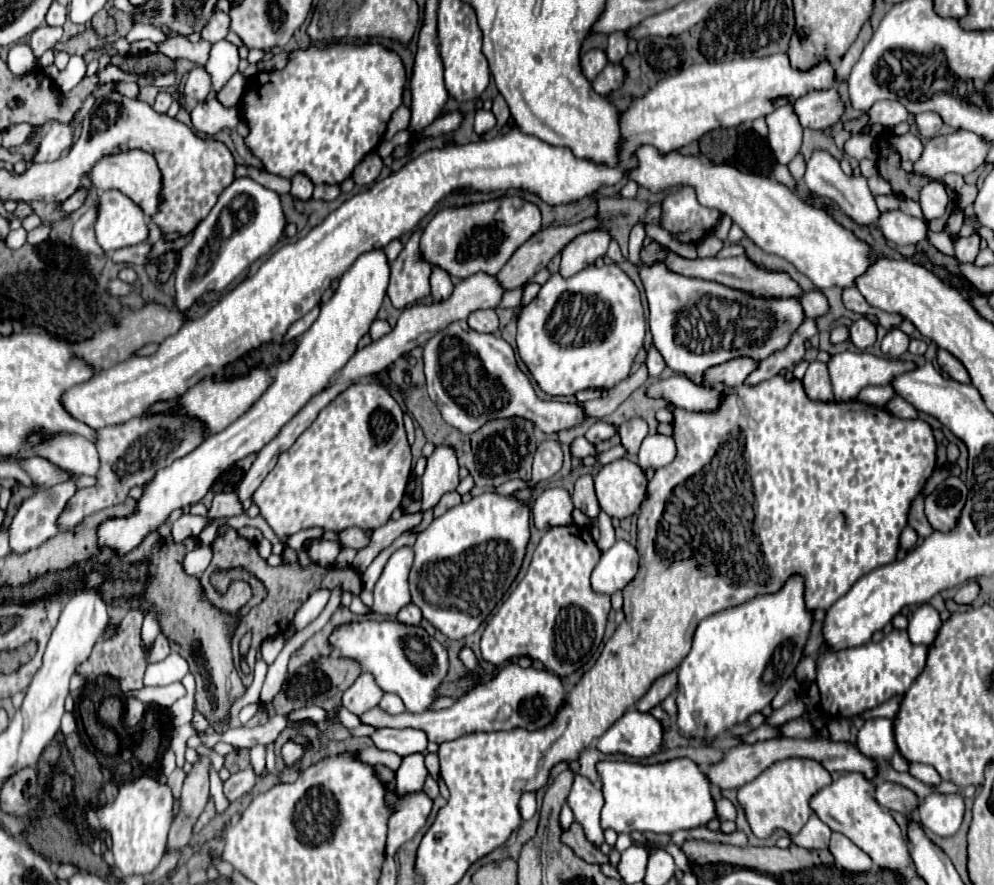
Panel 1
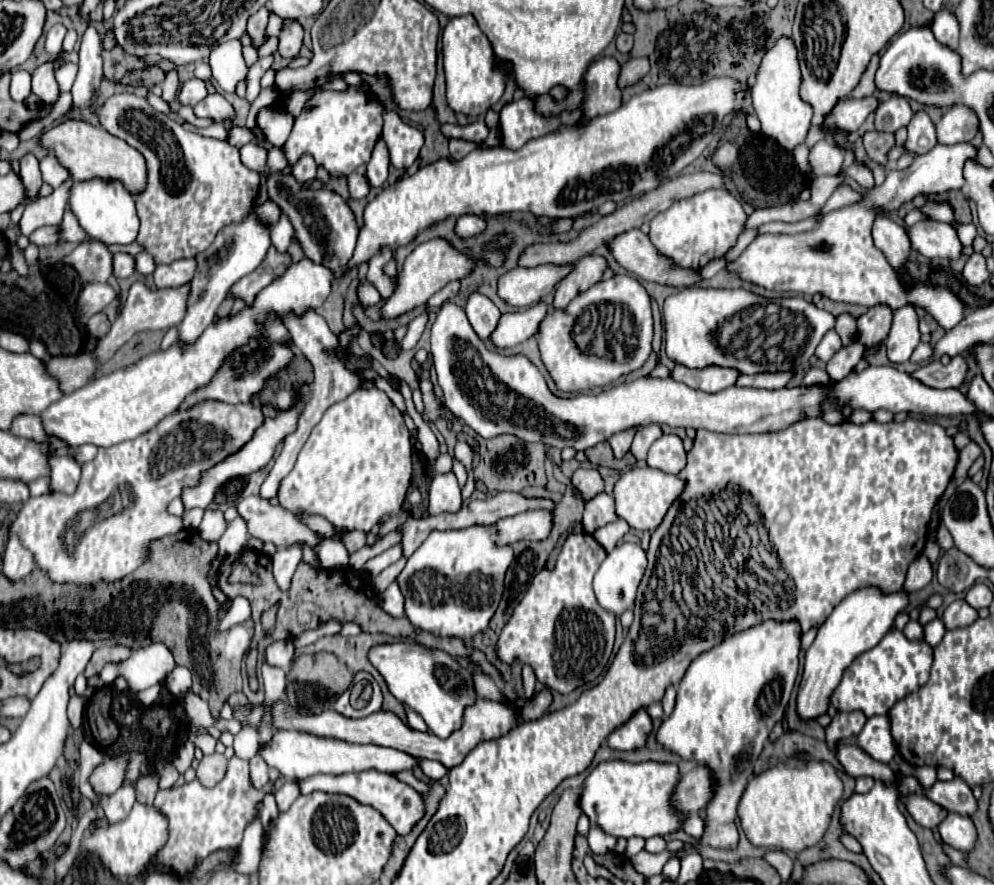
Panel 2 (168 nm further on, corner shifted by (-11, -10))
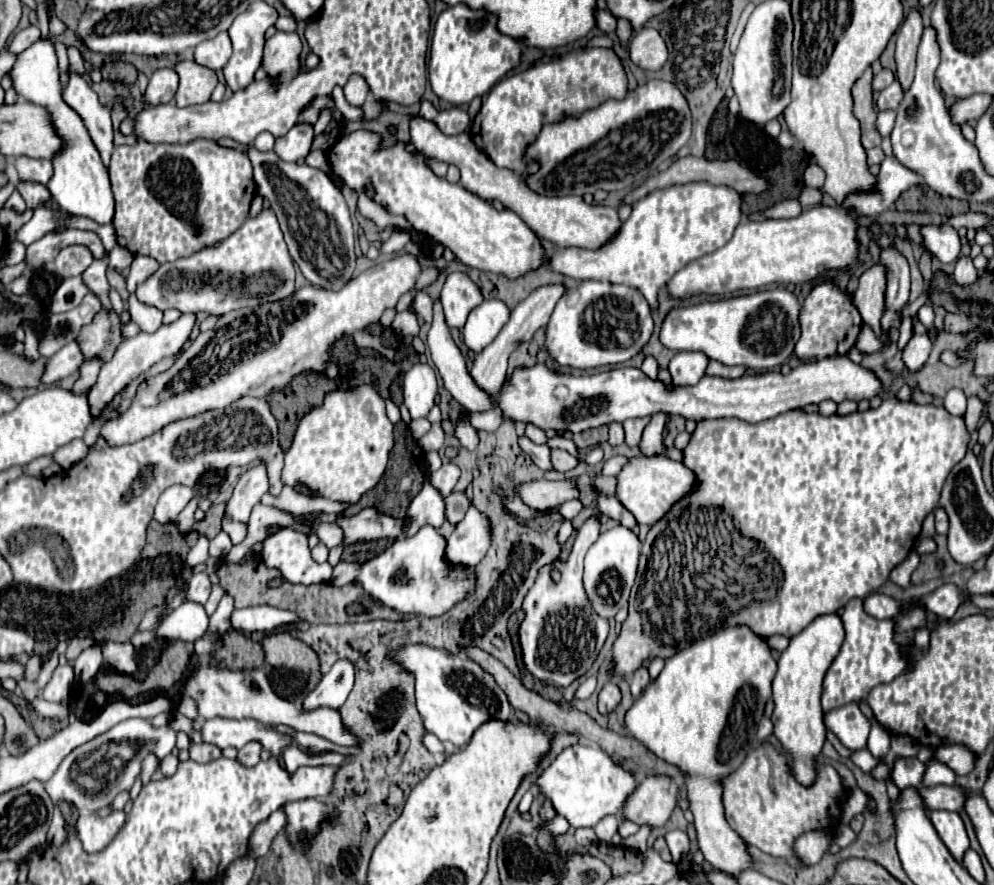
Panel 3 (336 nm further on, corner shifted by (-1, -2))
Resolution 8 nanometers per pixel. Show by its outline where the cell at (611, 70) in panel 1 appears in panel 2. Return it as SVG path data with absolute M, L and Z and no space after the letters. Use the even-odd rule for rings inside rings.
M632 58L628 60L622 68L620 68L620 76L618 76L618 86L620 90L634 86L638 80L644 78L644 74L650 70L650 62L648 58Z

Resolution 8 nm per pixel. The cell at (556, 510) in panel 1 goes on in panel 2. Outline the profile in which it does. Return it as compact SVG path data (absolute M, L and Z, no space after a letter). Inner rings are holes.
M530 510L496 522L498 544L514 544L518 540L546 540L554 528L554 510Z

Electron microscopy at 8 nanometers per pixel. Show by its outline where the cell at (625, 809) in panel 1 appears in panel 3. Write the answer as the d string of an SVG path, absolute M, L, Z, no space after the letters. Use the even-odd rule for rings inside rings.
M574 744L564 748L552 764L538 774L538 792L552 802L558 816L564 816L572 828L596 826L596 822L608 814L618 814L622 804L636 788L636 778L632 772L616 766L612 758L598 746Z

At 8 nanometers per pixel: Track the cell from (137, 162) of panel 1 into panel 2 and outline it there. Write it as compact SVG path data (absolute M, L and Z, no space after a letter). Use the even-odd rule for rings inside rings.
M66 118L42 134L42 146L50 148L56 154L60 164L68 168L76 182L94 178L118 180L130 194L142 194L148 184L148 168L144 156L124 140L108 134L104 128L92 126L90 122Z

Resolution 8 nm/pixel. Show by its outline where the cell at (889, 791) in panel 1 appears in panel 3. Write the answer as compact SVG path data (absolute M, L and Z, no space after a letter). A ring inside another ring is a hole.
M954 784L954 786L934 786L934 788L920 788L920 796L924 798L924 806L930 810L962 810L968 790Z

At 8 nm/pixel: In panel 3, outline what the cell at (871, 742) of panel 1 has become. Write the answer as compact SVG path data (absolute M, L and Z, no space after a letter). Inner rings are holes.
M856 702L834 708L824 716L826 728L836 734L836 738L850 750L862 750L868 740L870 720L862 714Z

